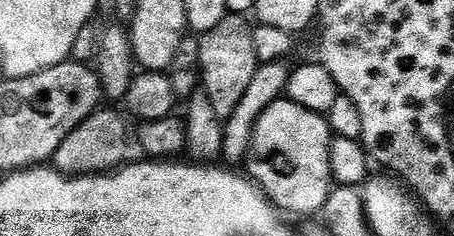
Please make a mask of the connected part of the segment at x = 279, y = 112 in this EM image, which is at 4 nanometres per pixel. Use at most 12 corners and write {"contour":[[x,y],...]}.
{"contour":[[289,99],[260,115],[249,176],[275,210],[321,214],[329,120]]}

